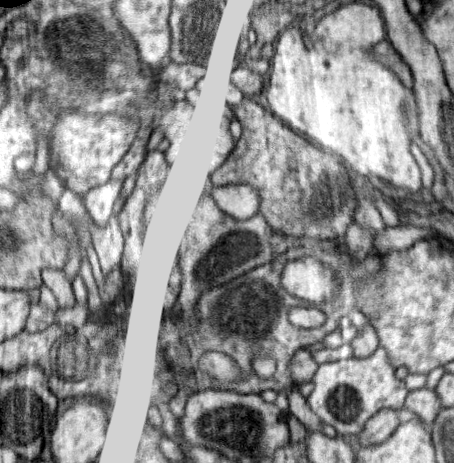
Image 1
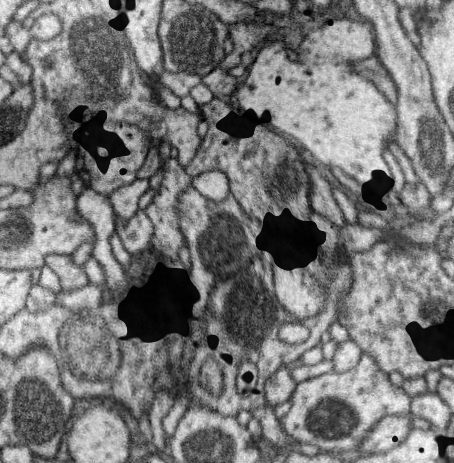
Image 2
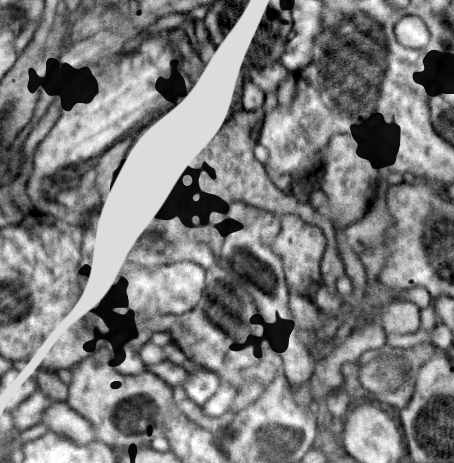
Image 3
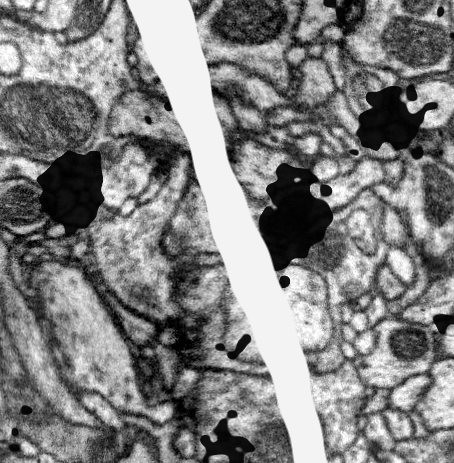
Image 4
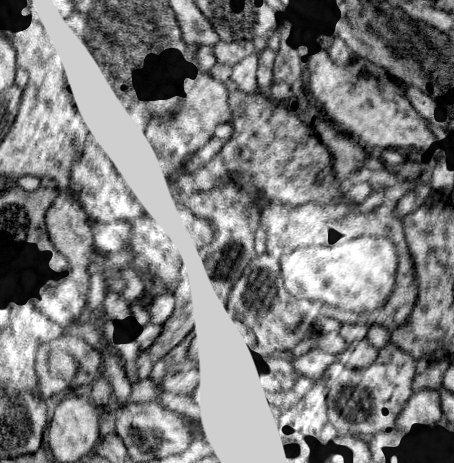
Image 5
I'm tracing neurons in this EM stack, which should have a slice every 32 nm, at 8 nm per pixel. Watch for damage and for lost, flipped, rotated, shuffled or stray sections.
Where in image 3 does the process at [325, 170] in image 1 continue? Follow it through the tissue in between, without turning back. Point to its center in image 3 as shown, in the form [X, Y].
[224, 169]

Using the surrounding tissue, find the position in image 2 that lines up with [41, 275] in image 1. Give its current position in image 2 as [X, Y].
[43, 258]

